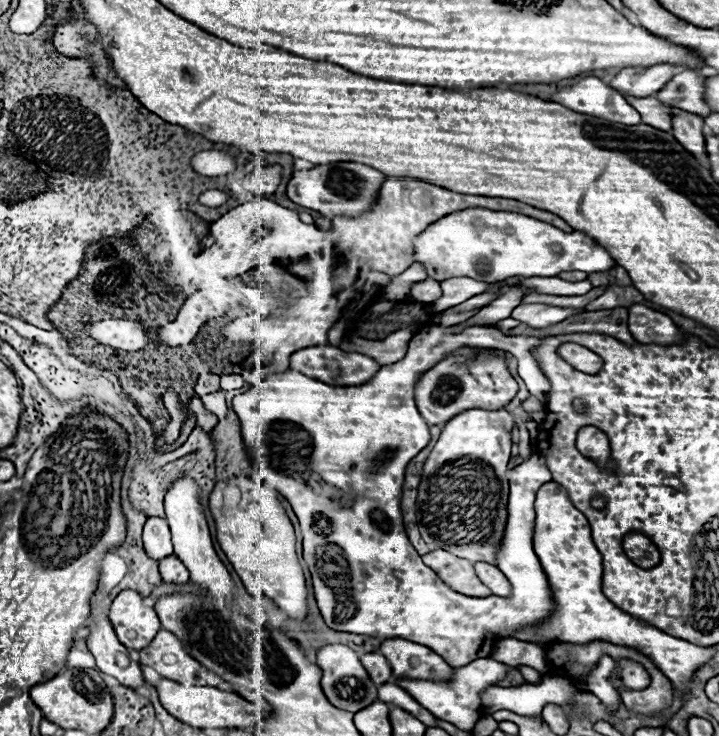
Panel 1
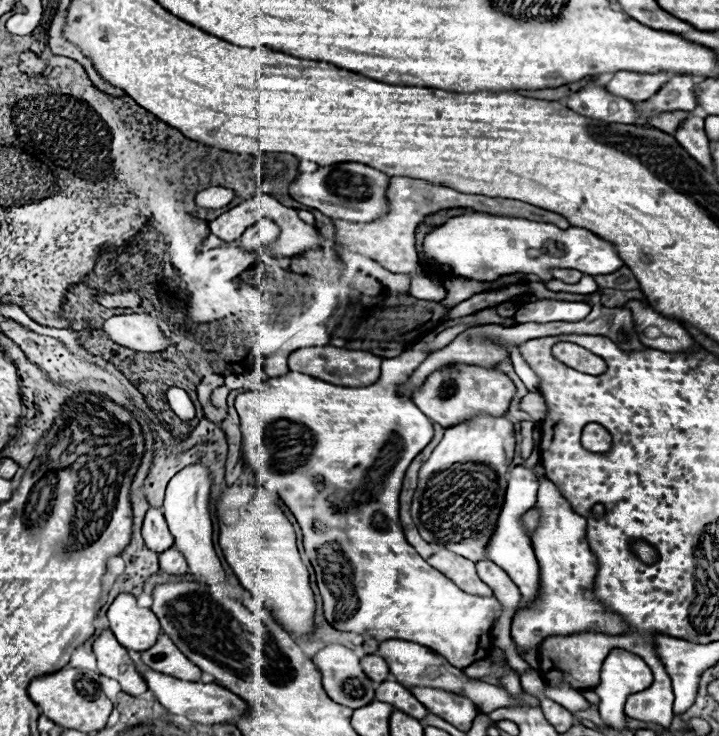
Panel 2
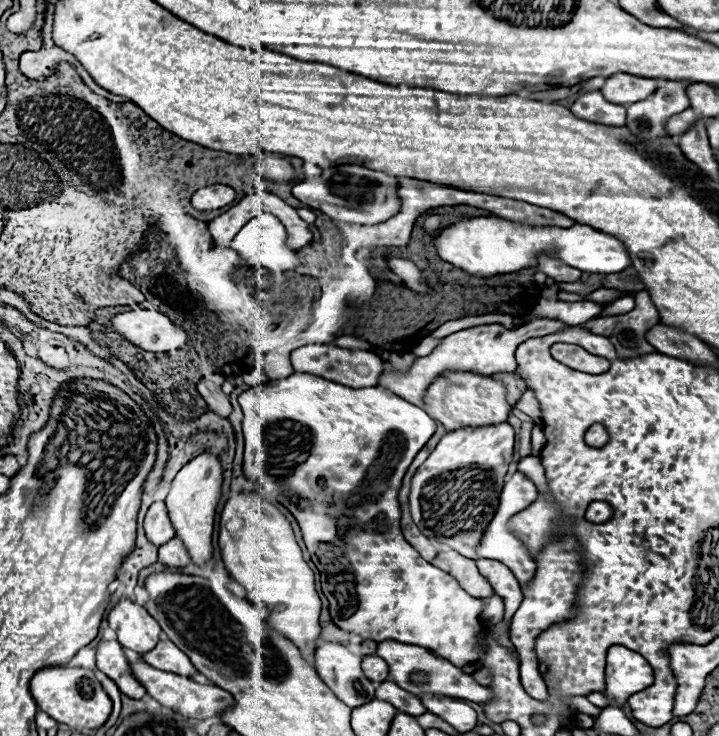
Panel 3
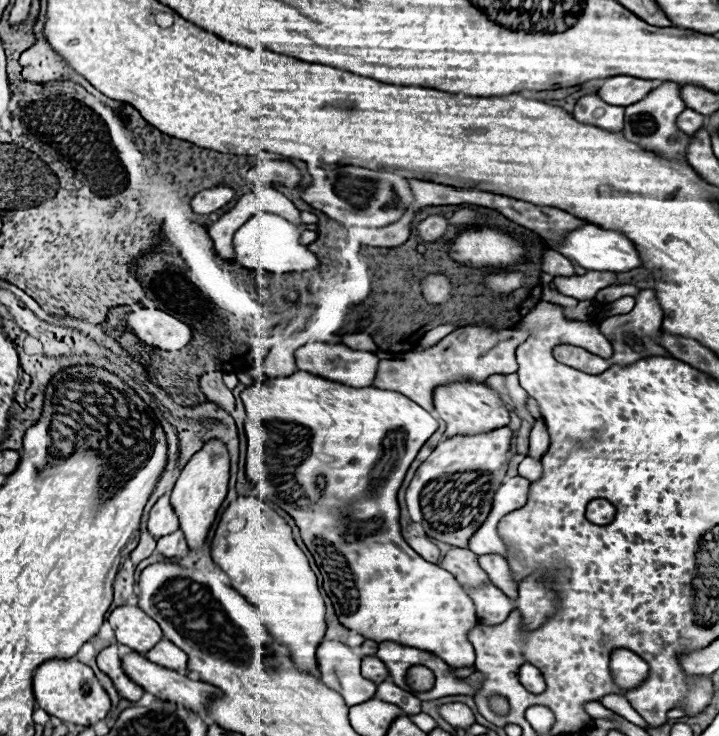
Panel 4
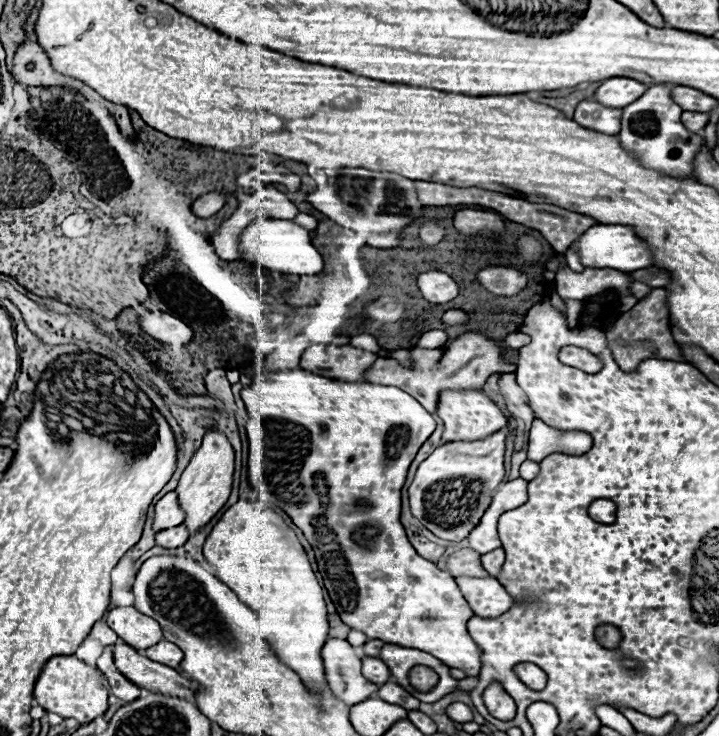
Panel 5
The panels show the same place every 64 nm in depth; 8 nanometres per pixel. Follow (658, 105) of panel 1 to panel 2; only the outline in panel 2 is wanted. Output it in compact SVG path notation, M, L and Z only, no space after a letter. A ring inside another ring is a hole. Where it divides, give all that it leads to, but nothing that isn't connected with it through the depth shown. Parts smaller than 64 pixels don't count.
M674 110L674 112L660 112L660 114L654 114L652 118L650 118L650 124L654 126L654 128L658 128L658 130L664 130L664 132L668 132L668 134L674 134L676 132L676 128L680 126L680 122L684 120L688 116L688 112L678 112L678 110Z

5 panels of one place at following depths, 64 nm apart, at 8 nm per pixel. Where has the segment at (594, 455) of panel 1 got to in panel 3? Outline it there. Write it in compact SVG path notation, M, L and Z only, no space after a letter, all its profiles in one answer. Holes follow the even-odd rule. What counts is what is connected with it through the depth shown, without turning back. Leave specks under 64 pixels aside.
M592 424L588 430L586 430L586 436L584 436L586 444L592 446L592 448L602 448L606 442L608 442L608 432L604 426L600 424ZM598 442L604 442L604 444L598 444Z

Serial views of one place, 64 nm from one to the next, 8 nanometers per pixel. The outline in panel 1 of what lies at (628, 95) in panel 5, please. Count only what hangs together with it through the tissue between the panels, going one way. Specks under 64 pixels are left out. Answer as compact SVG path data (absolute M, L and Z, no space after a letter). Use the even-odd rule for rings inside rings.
M656 64L648 68L624 68L616 78L612 80L612 88L616 88L622 94L632 94L636 98L646 98L656 92L660 92L674 76L678 68L672 64Z

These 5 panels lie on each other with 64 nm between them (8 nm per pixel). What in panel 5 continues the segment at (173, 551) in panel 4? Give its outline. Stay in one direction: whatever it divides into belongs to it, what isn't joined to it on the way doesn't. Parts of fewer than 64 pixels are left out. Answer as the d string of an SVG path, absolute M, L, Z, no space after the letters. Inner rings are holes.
M180 524L176 528L168 528L168 530L156 534L156 544L166 548L166 550L180 548L180 546L186 544L186 540L188 540L188 530L186 530L184 524Z

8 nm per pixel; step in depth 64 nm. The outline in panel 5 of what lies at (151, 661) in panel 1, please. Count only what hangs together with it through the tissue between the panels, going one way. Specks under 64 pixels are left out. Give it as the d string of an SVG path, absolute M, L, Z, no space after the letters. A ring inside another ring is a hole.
M166 640L158 642L156 646L150 646L148 650L144 650L144 654L148 658L152 658L154 662L160 662L164 666L172 666L174 670L180 670L180 664L184 660L184 652L178 646L174 646L172 642L166 642Z

